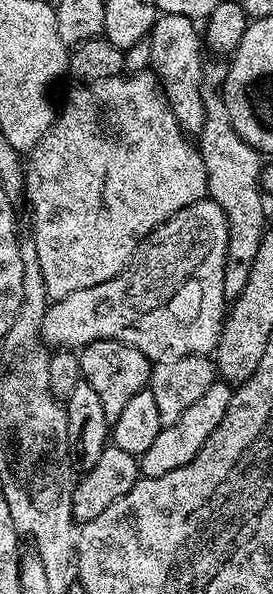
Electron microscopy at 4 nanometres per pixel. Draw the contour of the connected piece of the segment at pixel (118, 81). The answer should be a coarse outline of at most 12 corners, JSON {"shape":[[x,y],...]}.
{"shape":[[156,73],[65,97],[28,154],[50,302],[183,207],[201,150]]}

